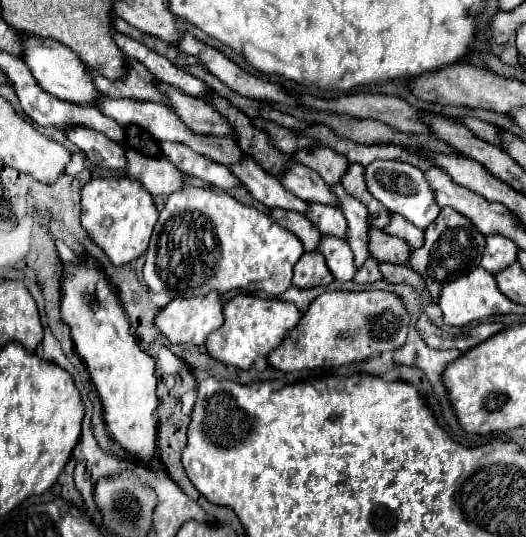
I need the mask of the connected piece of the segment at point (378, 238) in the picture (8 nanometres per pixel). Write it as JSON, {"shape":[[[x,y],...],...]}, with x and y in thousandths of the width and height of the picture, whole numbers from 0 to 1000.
{"shape":[[[703,426],[700,441],[703,441],[700,467],[719,490],[745,490],[745,493],[772,490],[772,479],[779,471],[779,460],[772,456],[772,449],[757,441],[741,441],[722,426]]]}

